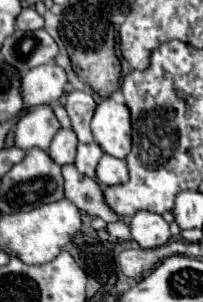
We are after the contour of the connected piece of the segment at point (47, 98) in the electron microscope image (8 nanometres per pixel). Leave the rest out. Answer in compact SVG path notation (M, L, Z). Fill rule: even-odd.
M44 64L22 74L20 96L26 106L52 104L62 98L66 88L66 72L56 64Z

